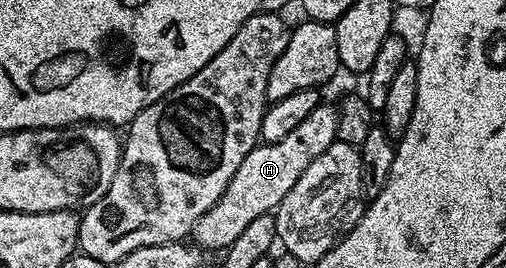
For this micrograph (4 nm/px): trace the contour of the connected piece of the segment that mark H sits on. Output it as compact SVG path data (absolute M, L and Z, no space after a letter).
M318 105L314 112L310 112L310 116L306 116L306 120L302 120L302 124L298 124L298 128L294 128L294 132L282 136L282 140L256 145L246 160L238 164L238 172L234 172L230 184L226 184L226 192L222 192L218 204L214 204L214 208L210 208L210 212L198 220L194 231L195 245L208 252L227 251L228 246L234 244L238 236L242 236L243 230L252 221L258 220L258 216L272 214L286 192L298 184L298 176L302 176L302 172L306 172L306 168L310 168L310 164L318 160L318 156L322 156L322 152L326 152L326 148L330 148L336 141L336 112L335 105Z

